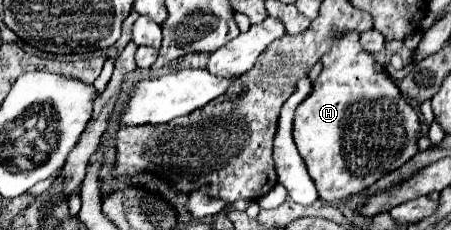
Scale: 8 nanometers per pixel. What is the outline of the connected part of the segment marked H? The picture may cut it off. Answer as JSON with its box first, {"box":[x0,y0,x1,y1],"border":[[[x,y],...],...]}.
{"box":[293,33,419,203],"border":[[[343,33],[339,41],[321,57],[321,65],[323,69],[313,81],[309,97],[295,111],[293,137],[319,197],[323,201],[335,203],[335,199],[347,199],[365,191],[371,187],[371,183],[383,177],[383,173],[395,171],[417,153],[419,117],[403,99],[395,83],[385,75],[383,65],[359,45],[359,33]]]}

